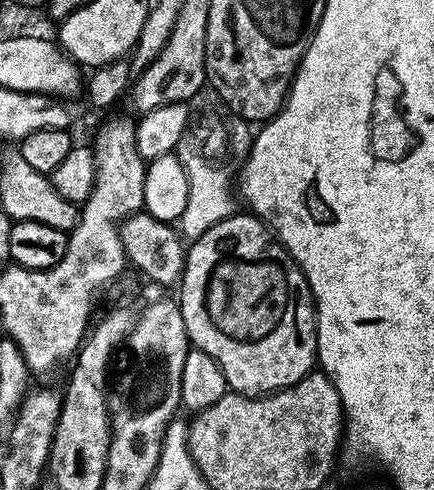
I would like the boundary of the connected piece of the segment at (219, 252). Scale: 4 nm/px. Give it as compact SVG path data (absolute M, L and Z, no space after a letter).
M251 213L234 214L226 221L214 225L214 229L210 229L206 233L206 237L195 240L187 248L183 278L178 283L179 289L178 306L182 321L186 325L188 342L195 350L206 353L206 357L214 357L214 361L218 361L228 382L229 392L249 397L267 397L275 395L277 391L294 389L306 376L313 374L318 363L318 352L316 350L316 301L312 298L312 286L304 276L304 270L292 259L292 254L288 249L280 244L279 239L272 234L268 226L255 215Z

